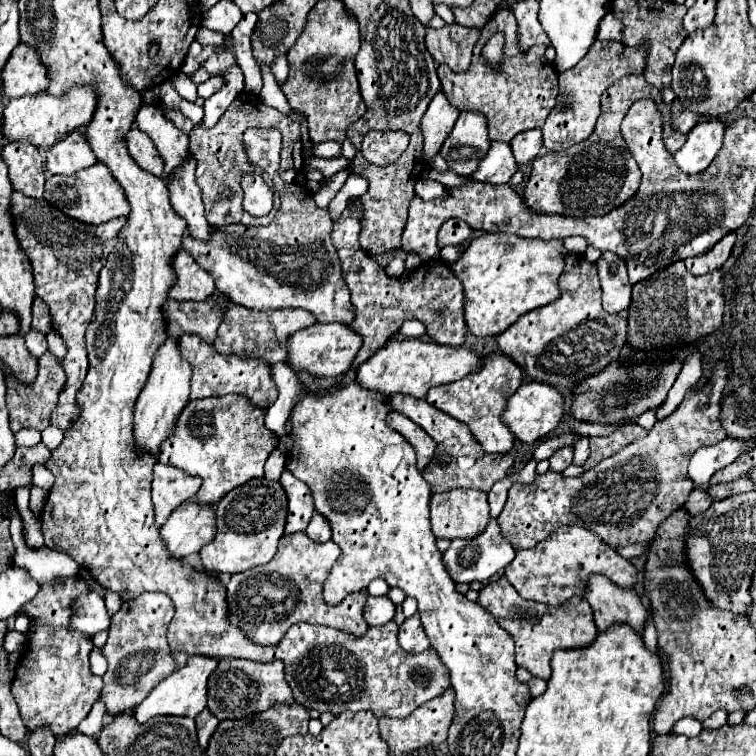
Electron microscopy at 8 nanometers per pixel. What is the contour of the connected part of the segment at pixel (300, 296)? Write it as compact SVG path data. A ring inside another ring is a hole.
M249 128L243 134L245 152L253 166L259 166L268 173L274 183L275 190L281 198L281 208L273 222L269 226L245 226L245 224L233 224L233 226L221 226L221 230L213 228L209 232L209 242L197 242L191 234L185 234L183 246L185 252L189 252L195 262L207 270L215 278L215 288L231 298L235 304L253 308L253 310L269 310L269 308L303 308L315 314L317 322L329 324L329 322L341 322L349 324L353 320L353 306L349 302L349 290L341 276L341 264L337 258L337 250L331 244L331 218L327 210L319 210L313 202L313 196L309 200L309 192L297 184L285 184L279 178L279 152L281 152L281 132L279 130L265 130L265 128Z

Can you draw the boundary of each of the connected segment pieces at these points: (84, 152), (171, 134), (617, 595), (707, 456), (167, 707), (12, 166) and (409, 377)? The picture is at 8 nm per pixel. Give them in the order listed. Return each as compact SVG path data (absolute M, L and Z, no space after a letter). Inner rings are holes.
M81 132L67 134L61 142L53 144L47 150L47 170L51 174L75 174L77 170L89 168L97 162L95 154L89 150L89 144Z
M143 104L137 114L137 128L147 132L149 138L155 142L163 162L165 172L163 178L169 178L173 170L185 160L189 154L189 136L183 130L177 130L173 122L169 122L159 106Z
M605 576L589 578L585 600L593 608L599 632L617 624L627 624L641 634L647 624L647 608L641 604L639 594L635 590L621 590Z
M725 438L723 442L715 444L715 446L699 448L691 456L691 464L689 464L689 476L693 478L695 486L697 488L707 488L711 476L717 470L731 464L745 448L747 448L747 442L743 444L743 442L731 440L731 438Z
M191 656L187 664L173 672L169 678L165 678L157 688L139 704L135 706L135 718L137 722L147 722L149 718L157 714L171 714L171 716L189 716L195 718L205 706L207 706L207 678L217 668L219 658L205 658L205 656Z
M9 142L3 146L3 162L9 166L9 180L13 190L31 198L43 198L43 158L29 142Z
M401 338L389 340L377 354L373 354L367 362L363 362L357 370L357 382L369 390L393 396L393 394L409 394L415 398L425 398L427 390L433 386L449 384L461 380L481 366L481 358L475 356L469 348L453 348L441 346L435 342L425 342L421 338Z

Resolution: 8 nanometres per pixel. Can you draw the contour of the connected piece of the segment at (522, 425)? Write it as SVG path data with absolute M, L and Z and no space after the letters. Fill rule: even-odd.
M525 382L509 398L505 414L503 414L503 422L511 428L515 438L519 438L521 442L533 444L537 440L541 440L543 436L547 436L549 432L553 432L561 424L563 408L565 408L565 400L557 388L543 384L543 382Z

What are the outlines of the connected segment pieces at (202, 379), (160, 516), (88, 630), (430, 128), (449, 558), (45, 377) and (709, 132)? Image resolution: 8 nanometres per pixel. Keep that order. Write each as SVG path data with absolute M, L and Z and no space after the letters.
M183 336L179 340L181 356L191 364L191 398L209 398L209 396L225 396L225 394L241 394L247 396L249 402L257 408L269 408L277 398L277 388L271 380L269 366L257 358L239 358L235 354L223 356L213 346L205 344L199 336Z
M155 462L153 466L153 504L155 504L155 520L157 526L163 528L167 518L175 508L179 508L183 502L189 502L199 486L199 476L189 476L183 470L177 470L173 466L165 466L161 462Z
M85 592L81 598L73 600L73 614L69 620L69 630L77 630L83 634L97 634L107 630L111 618L107 614L105 602L97 592Z
M439 92L431 100L431 104L429 104L429 108L427 108L427 112L421 120L421 134L423 134L423 140L425 140L423 158L425 158L427 164L439 152L439 148L443 146L443 142L449 136L457 118L459 118L459 112L447 102L445 94Z
M491 520L487 530L481 536L475 536L471 540L453 540L451 548L443 554L443 564L455 582L459 582L459 584L467 582L469 584L475 580L479 580L479 582L489 580L493 574L497 574L499 570L509 566L513 558L515 558L513 546L501 536L497 520Z
M47 352L41 362L39 362L39 376L31 386L19 386L19 382L9 376L9 370L5 370L7 374L7 408L9 408L9 424L13 432L19 432L23 428L35 428L35 430L45 430L49 426L49 418L51 412L55 410L57 404L57 396L65 384L65 372L59 366L59 362L55 360L55 356L51 352Z
M701 120L687 134L687 142L683 144L683 148L673 154L675 164L687 174L703 172L719 152L723 132L725 124L721 120Z

